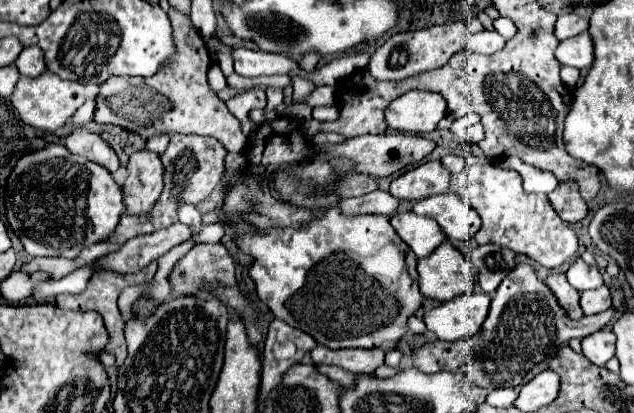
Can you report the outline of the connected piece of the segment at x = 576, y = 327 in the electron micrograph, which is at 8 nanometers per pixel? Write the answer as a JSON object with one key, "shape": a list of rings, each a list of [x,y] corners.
{"shape":[[[517,264],[513,272],[509,272],[507,280],[503,280],[503,284],[499,284],[499,288],[495,290],[495,296],[491,300],[491,308],[489,308],[489,316],[481,326],[481,332],[471,336],[471,338],[463,338],[457,342],[441,342],[441,340],[433,340],[427,342],[419,348],[413,348],[411,360],[413,360],[413,368],[425,372],[425,374],[435,374],[435,372],[463,372],[473,384],[479,384],[487,390],[495,390],[495,388],[515,388],[521,384],[523,376],[537,364],[541,362],[547,354],[549,354],[549,346],[559,346],[559,344],[567,344],[571,338],[579,338],[583,340],[585,336],[605,328],[611,318],[613,318],[615,310],[605,310],[603,314],[593,314],[583,316],[581,320],[571,320],[563,308],[555,302],[555,296],[551,294],[551,290],[535,276],[533,268],[529,264]]]}

